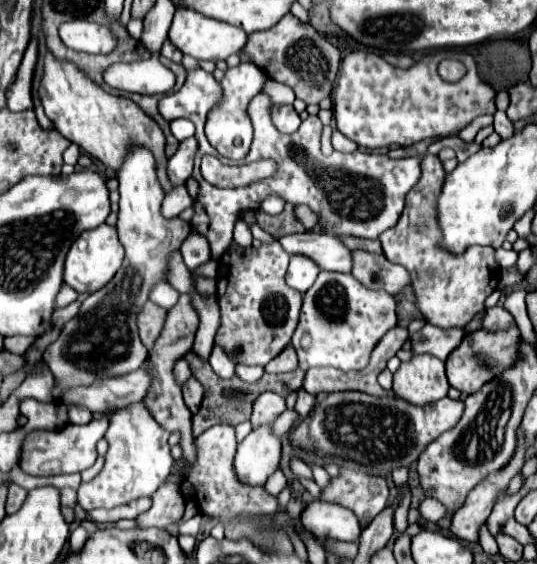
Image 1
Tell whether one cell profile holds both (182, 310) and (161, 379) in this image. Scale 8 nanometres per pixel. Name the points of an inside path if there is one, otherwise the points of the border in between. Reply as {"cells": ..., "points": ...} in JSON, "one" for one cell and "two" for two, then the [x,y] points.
{"cells":"one","points":[[160,360]]}

